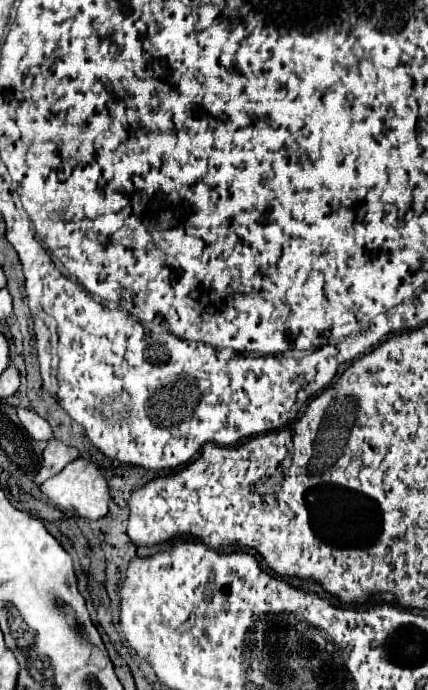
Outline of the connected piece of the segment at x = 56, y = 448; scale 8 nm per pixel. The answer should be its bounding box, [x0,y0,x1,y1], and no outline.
[35,440,79,484]

